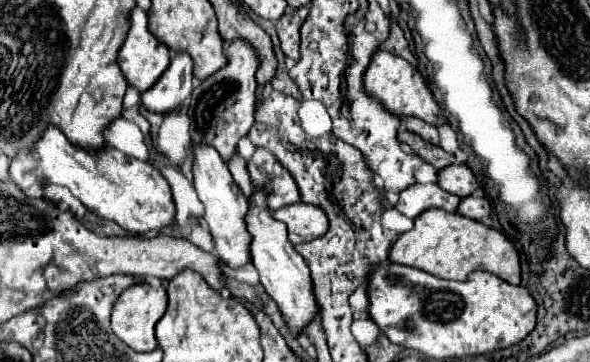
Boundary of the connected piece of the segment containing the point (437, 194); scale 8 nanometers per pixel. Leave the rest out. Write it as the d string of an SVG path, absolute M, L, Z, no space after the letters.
M412 184L410 188L400 192L396 208L408 218L416 218L420 212L428 208L442 208L446 212L456 212L458 204L460 198L442 190L438 184Z

